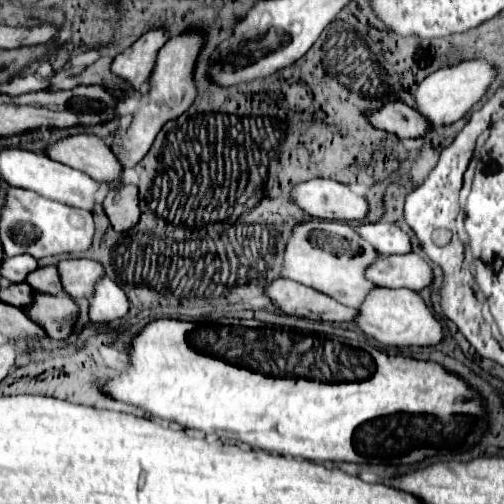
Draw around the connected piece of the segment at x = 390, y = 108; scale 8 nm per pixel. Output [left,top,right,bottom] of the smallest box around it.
[368,101,430,137]

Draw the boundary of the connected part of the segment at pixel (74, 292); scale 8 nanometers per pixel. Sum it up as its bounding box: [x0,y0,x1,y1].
[56,259,104,297]

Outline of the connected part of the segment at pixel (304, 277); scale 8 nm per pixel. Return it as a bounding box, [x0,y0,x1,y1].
[280,219,378,307]

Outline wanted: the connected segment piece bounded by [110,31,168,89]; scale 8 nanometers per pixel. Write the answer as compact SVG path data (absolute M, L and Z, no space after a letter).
M148 31L130 47L130 53L116 55L110 65L110 71L124 83L130 83L132 89L138 89L140 83L148 79L154 67L156 53L166 43L166 39L168 37L162 31Z

